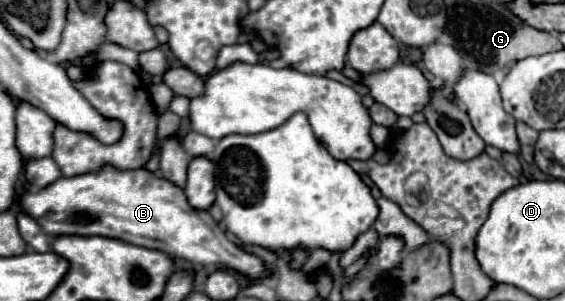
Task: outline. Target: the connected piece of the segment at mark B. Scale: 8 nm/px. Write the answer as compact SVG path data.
M111 164L97 172L87 172L71 178L59 178L39 192L27 192L21 198L21 208L37 222L43 218L45 232L57 236L103 236L117 238L135 246L161 250L193 264L223 264L251 280L267 278L263 260L245 252L219 228L207 210L189 206L183 188L167 178L157 178L147 168L119 170Z

